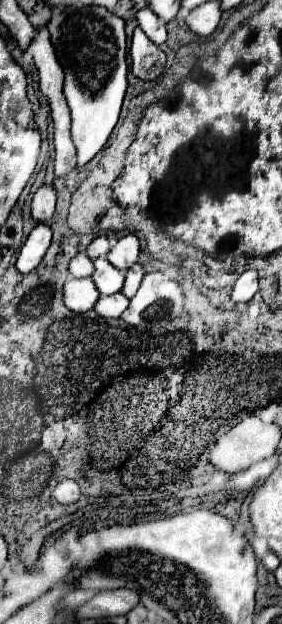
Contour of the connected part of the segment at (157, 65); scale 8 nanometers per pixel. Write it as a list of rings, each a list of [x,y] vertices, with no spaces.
[[[135,28],[131,44],[131,72],[141,80],[155,80],[165,68],[165,52],[153,44],[141,28]]]

